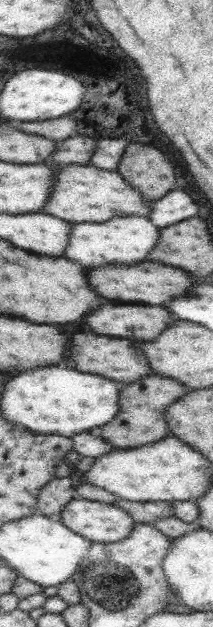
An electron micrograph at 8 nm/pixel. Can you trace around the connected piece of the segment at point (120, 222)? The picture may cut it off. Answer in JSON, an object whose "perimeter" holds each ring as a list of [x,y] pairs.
{"perimeter":[[[122,215],[106,223],[75,223],[72,227],[66,257],[87,268],[96,269],[117,263],[132,265],[148,261],[161,242],[161,227],[152,223],[148,216]]]}

